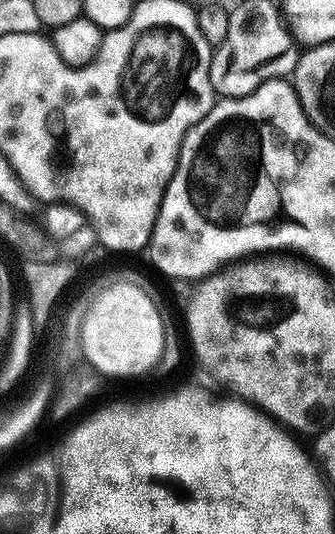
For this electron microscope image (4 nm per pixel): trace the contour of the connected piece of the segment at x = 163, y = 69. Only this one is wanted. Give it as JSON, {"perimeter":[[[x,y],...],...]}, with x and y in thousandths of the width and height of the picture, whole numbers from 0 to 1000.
{"perimeter":[[[454,47],[424,54],[382,96],[382,107],[358,129],[370,152],[370,200],[382,212],[406,212],[424,230],[484,230],[507,219],[525,193],[585,197],[585,155],[573,155],[573,133],[591,122],[591,84],[537,51]]]}

